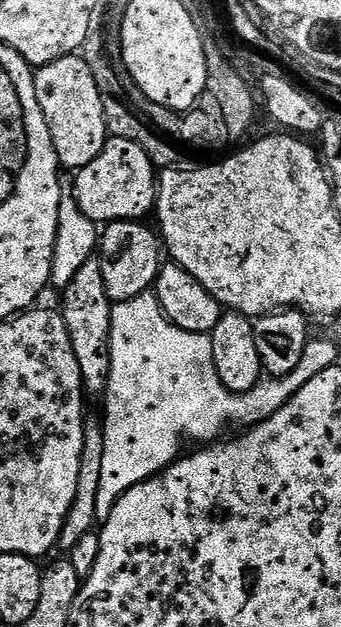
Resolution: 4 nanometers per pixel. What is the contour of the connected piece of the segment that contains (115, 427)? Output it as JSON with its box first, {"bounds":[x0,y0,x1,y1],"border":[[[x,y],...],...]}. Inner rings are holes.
{"bounds":[96,292,261,520],"border":[[[148,292],[141,296],[133,296],[133,300],[125,300],[124,302],[116,302],[111,308],[111,335],[109,336],[109,344],[107,345],[107,355],[109,356],[109,380],[105,391],[105,399],[107,398],[107,407],[101,413],[101,421],[103,423],[103,435],[105,436],[105,457],[101,459],[101,482],[97,484],[97,512],[96,519],[102,520],[109,516],[109,512],[113,508],[113,504],[117,504],[117,500],[129,488],[136,486],[138,482],[143,482],[147,478],[153,478],[156,474],[167,469],[176,458],[180,457],[183,441],[186,438],[192,438],[193,441],[199,442],[195,444],[207,444],[212,440],[218,439],[219,434],[226,426],[239,426],[250,428],[260,421],[261,414],[255,411],[255,406],[251,403],[253,400],[251,394],[234,394],[232,390],[226,390],[221,384],[221,380],[215,371],[213,360],[209,356],[209,350],[206,345],[203,346],[199,340],[189,340],[189,336],[181,328],[177,328],[171,321],[167,319],[162,308],[159,307],[159,299],[154,293]]]}

